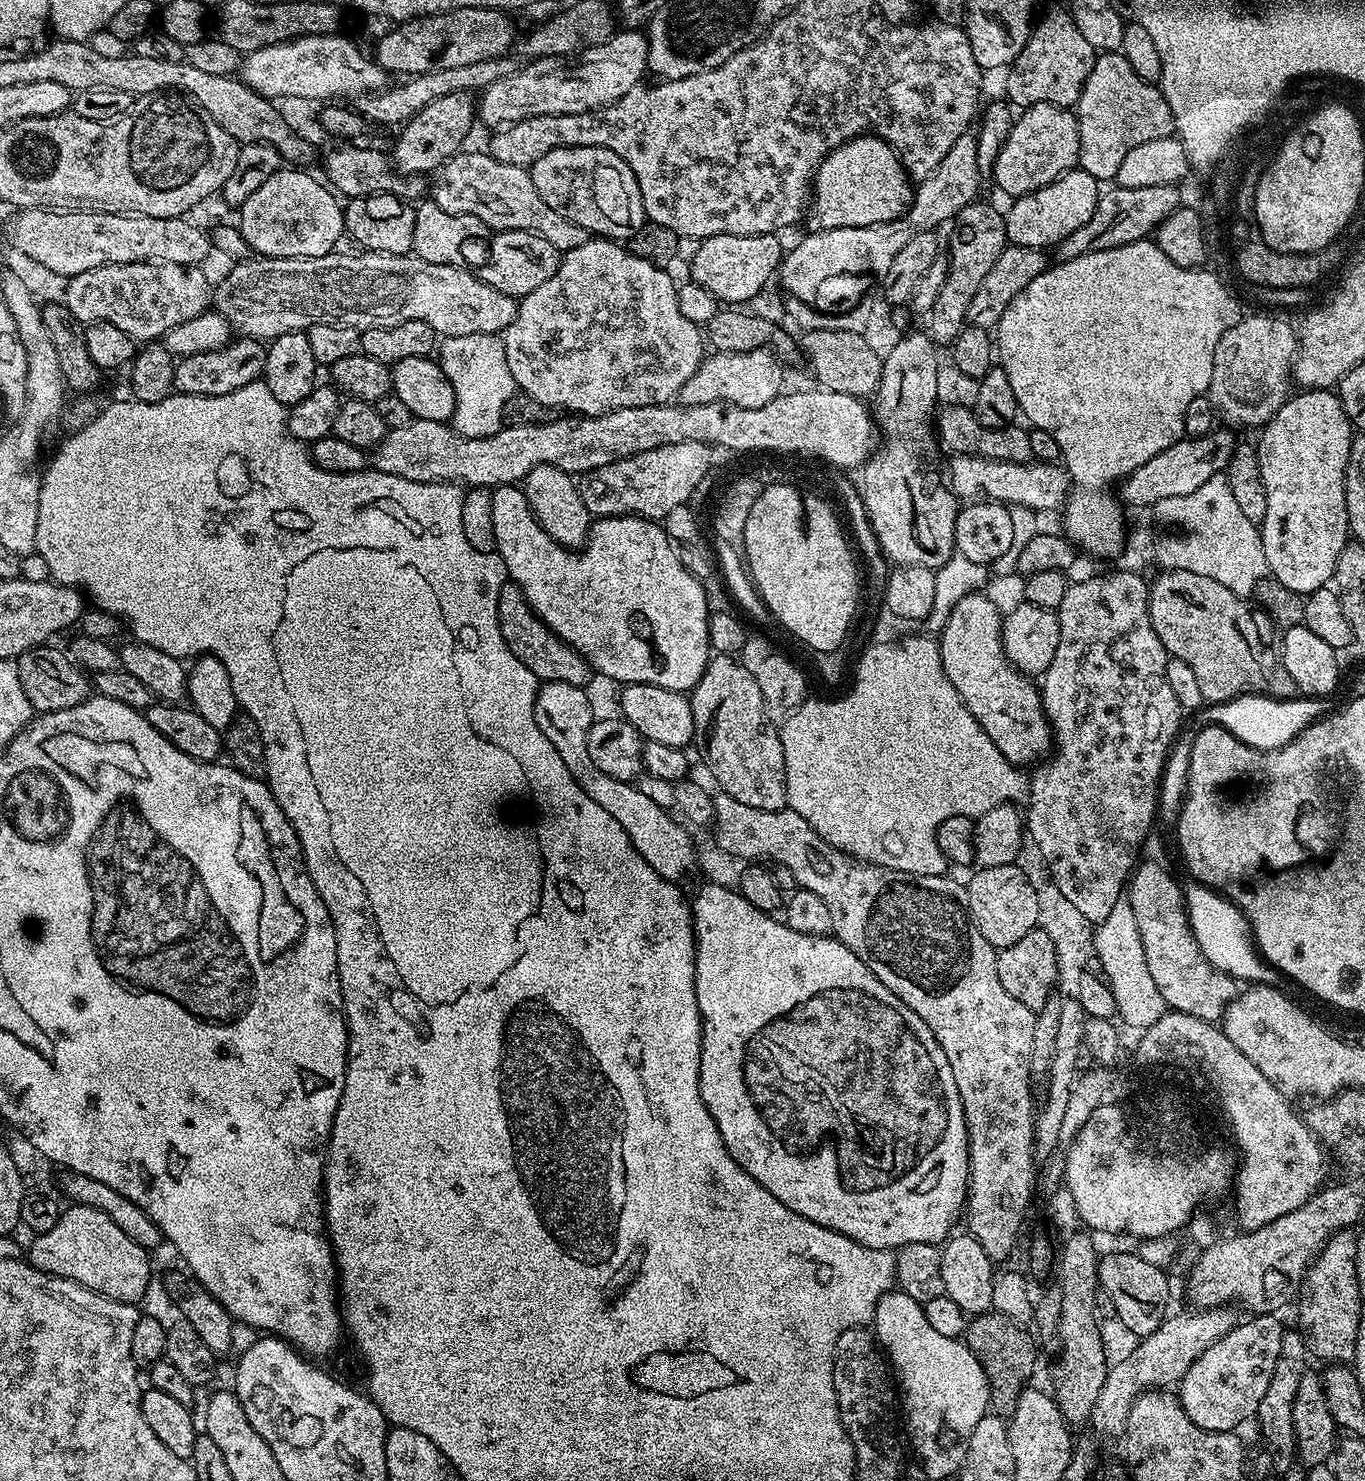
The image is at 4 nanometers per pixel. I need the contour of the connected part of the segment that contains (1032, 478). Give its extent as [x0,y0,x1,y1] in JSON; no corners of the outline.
[948,454,1070,514]

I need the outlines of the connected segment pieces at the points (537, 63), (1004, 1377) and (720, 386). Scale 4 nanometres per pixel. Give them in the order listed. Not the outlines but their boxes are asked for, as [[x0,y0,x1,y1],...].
[[479,27,648,130],[964,1310,1036,1418],[678,348,785,408]]

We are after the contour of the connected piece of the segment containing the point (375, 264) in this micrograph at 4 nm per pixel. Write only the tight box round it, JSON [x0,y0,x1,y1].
[215,250,517,342]

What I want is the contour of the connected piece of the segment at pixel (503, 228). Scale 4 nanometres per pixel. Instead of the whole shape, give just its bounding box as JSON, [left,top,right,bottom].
[434,150,590,253]

